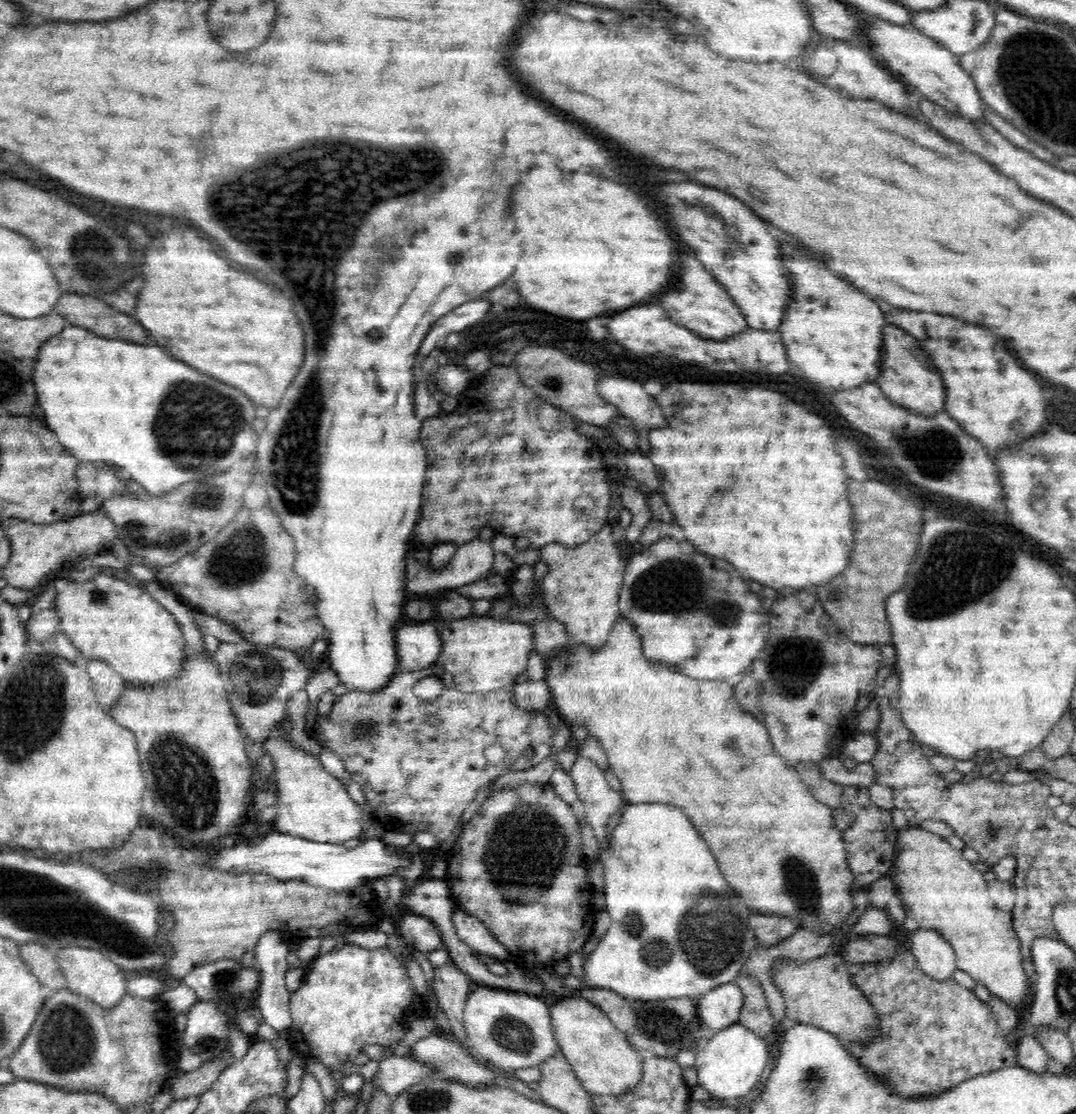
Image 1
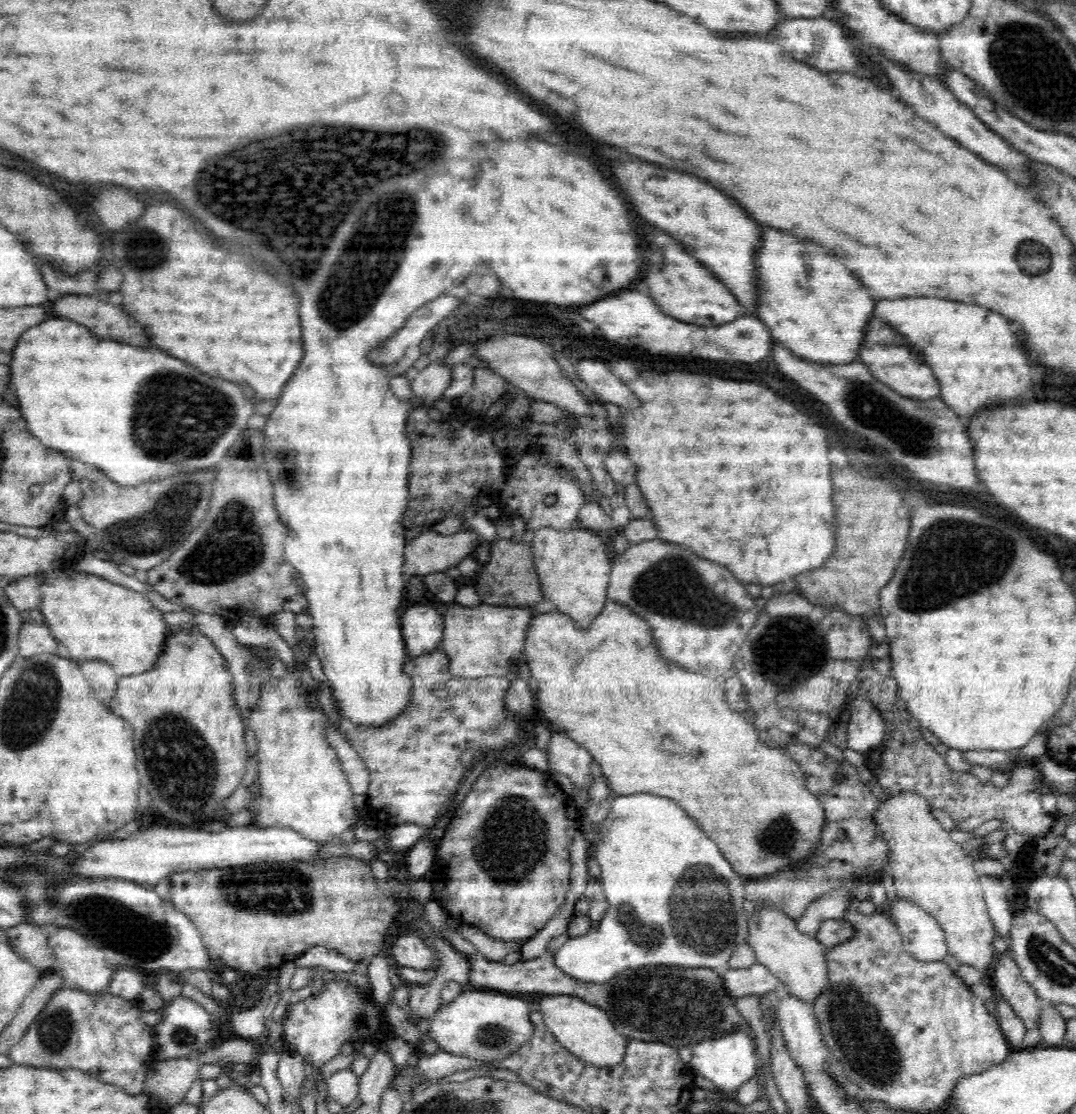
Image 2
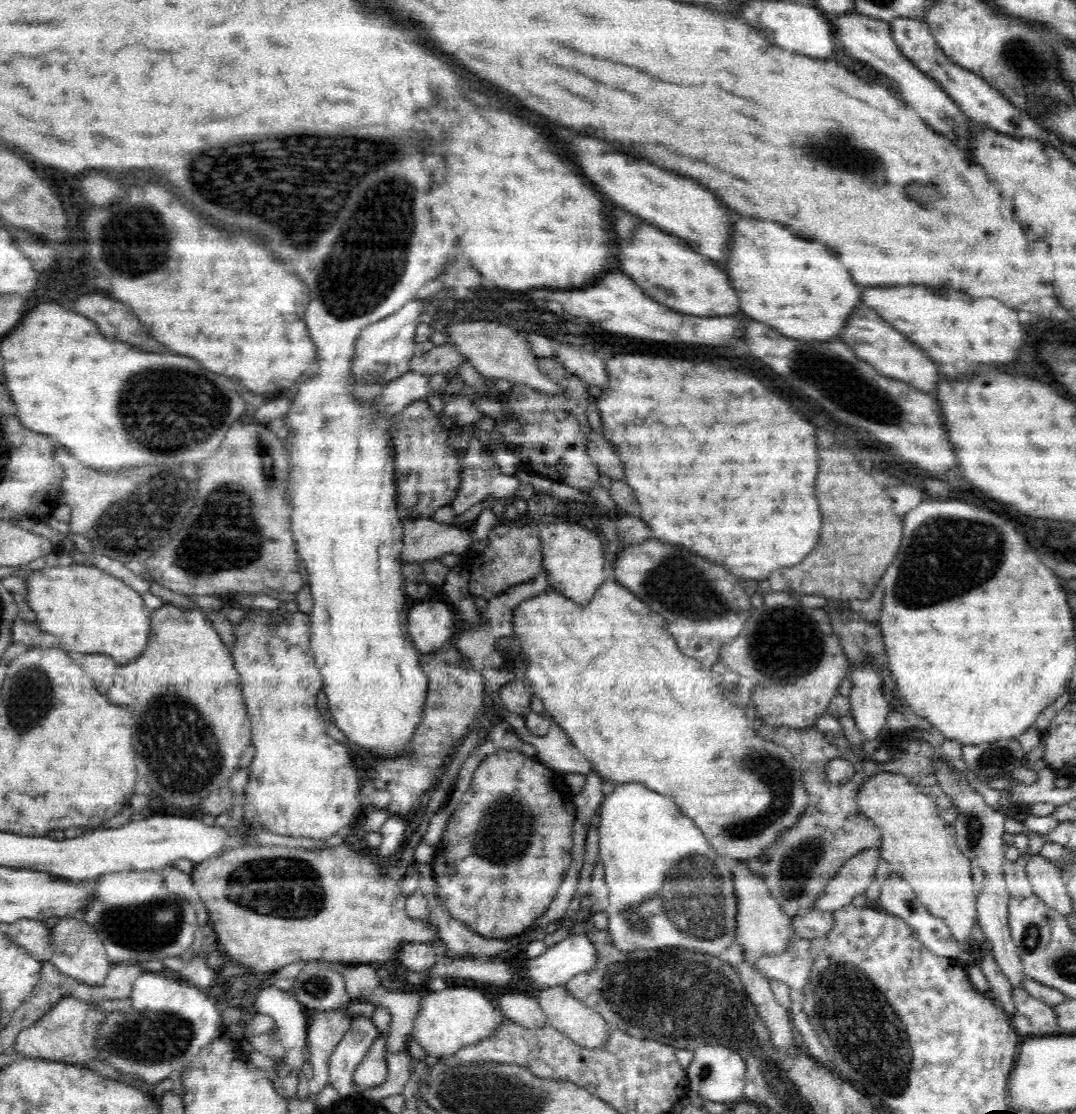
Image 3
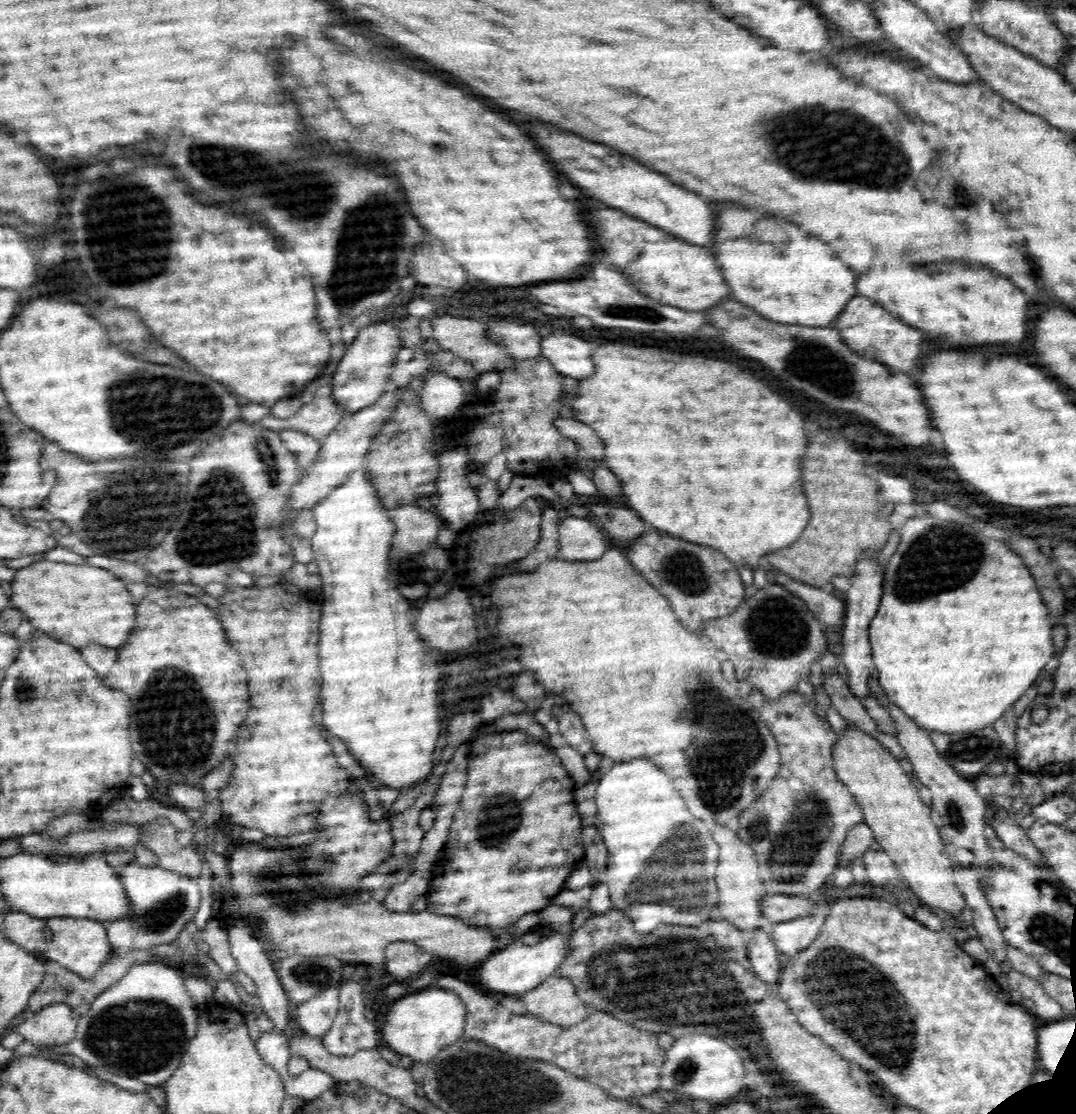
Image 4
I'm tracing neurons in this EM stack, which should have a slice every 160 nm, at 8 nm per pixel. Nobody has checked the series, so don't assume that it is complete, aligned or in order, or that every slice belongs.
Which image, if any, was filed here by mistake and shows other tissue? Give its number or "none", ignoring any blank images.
none

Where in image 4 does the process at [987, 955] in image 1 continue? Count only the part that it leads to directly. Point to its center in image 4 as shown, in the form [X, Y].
[902, 825]

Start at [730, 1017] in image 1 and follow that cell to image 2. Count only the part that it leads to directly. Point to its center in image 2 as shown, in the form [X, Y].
[738, 983]

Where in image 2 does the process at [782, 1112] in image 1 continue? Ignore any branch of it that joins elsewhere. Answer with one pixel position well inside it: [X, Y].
[1029, 1090]

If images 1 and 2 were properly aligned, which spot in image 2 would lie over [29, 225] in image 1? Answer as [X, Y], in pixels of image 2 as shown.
[22, 222]

